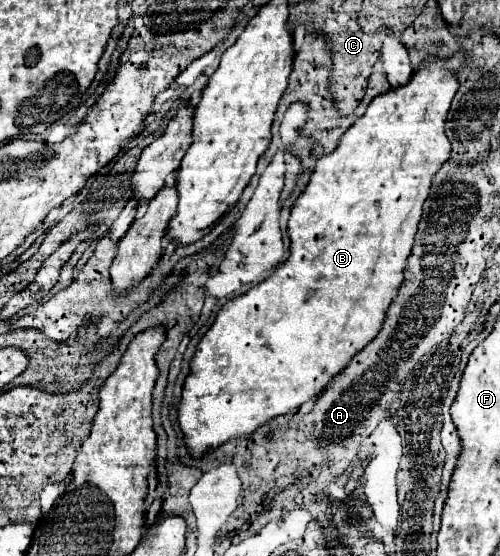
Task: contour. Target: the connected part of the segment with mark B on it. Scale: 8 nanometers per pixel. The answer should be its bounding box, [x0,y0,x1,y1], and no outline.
[178,54,464,458]

